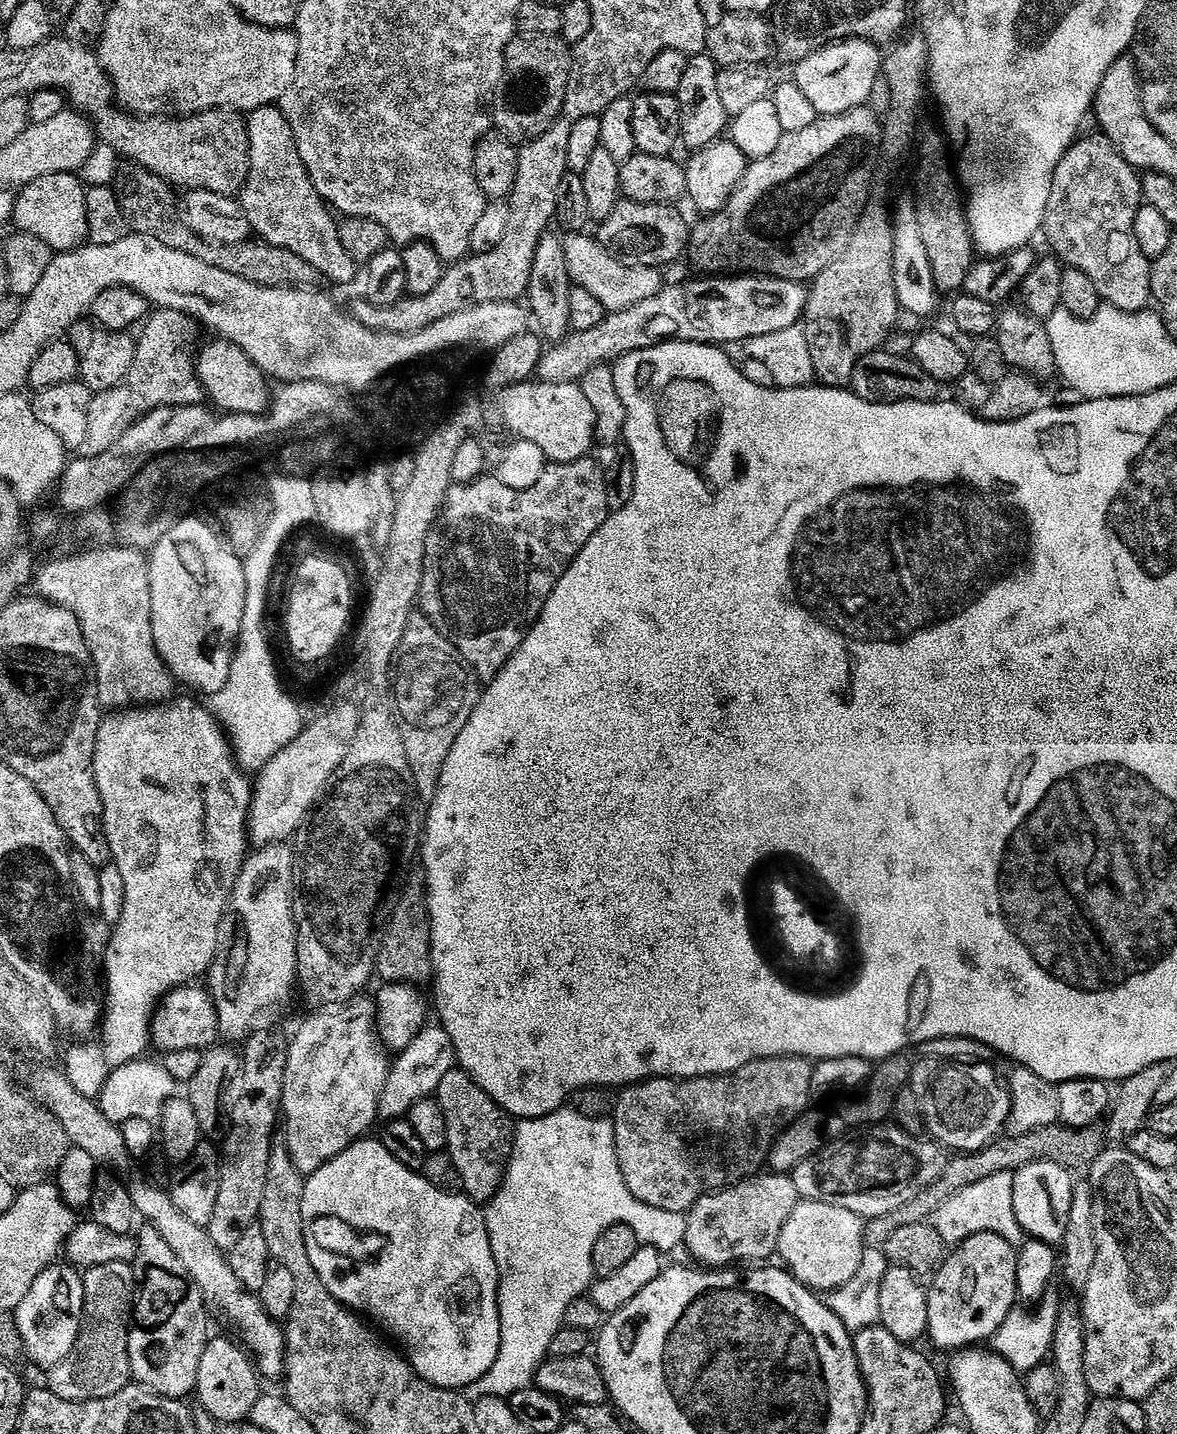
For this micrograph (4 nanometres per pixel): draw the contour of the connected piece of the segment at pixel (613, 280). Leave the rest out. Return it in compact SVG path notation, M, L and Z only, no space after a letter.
M588 234L569 235L564 240L564 249L566 250L566 266L570 266L570 278L573 285L594 294L594 298L598 298L598 302L602 302L602 306L608 312L626 310L638 302L646 302L646 298L654 298L654 294L658 294L661 288L665 287L666 280L663 276L665 273L661 269L647 268L646 266L627 268L622 262L618 262L618 258L614 258L600 245L599 239L592 237L591 240Z

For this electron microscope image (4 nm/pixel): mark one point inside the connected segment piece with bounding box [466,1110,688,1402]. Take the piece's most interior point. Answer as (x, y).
(562, 1186)

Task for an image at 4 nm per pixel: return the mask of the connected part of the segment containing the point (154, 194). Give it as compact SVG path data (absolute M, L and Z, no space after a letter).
M136 168L124 180L124 185L119 185L118 195L122 214L126 214L128 227L135 235L146 236L149 240L162 242L162 246L170 246L170 250L182 250L182 254L190 254L198 258L198 262L206 262L206 266L214 266L214 270L226 270L226 274L234 274L234 278L246 278L246 282L254 282L263 288L291 288L293 286L316 286L321 283L322 277L310 262L298 258L298 254L290 254L290 250L274 248L271 244L263 242L245 242L242 244L211 244L198 234L194 234L184 224L181 213L178 211L178 196L173 185L167 184L162 178L158 178L153 172L147 172L145 168Z

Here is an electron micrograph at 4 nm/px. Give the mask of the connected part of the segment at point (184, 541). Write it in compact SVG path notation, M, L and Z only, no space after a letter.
M177 519L176 525L150 550L150 606L152 629L158 654L181 685L211 694L222 690L230 678L230 666L238 647L240 627L246 610L244 561L237 556L203 519Z

